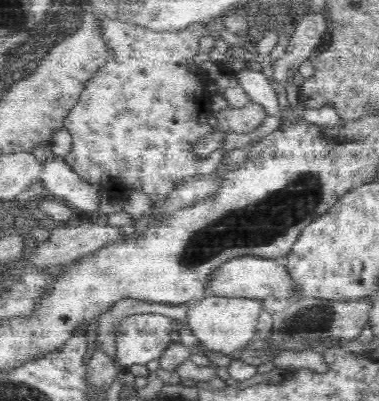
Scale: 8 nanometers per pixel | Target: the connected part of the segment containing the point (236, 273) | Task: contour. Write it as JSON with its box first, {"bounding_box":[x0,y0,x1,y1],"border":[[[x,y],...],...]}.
{"bounding_box":[206,257,298,300],"border":[[[263,257],[233,258],[226,264],[219,266],[218,270],[215,270],[212,280],[206,288],[207,296],[251,299],[264,299],[272,296],[273,298],[287,298],[290,300],[296,293],[298,293],[296,284],[287,268],[277,264],[271,258]]]}

